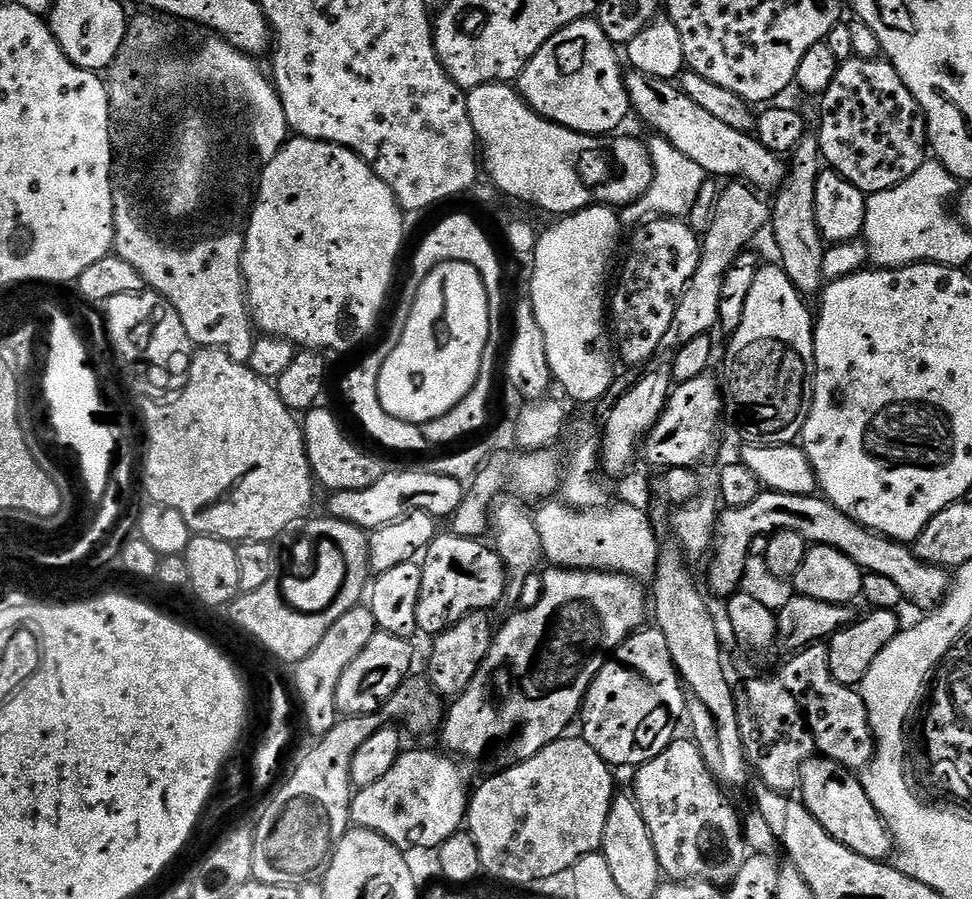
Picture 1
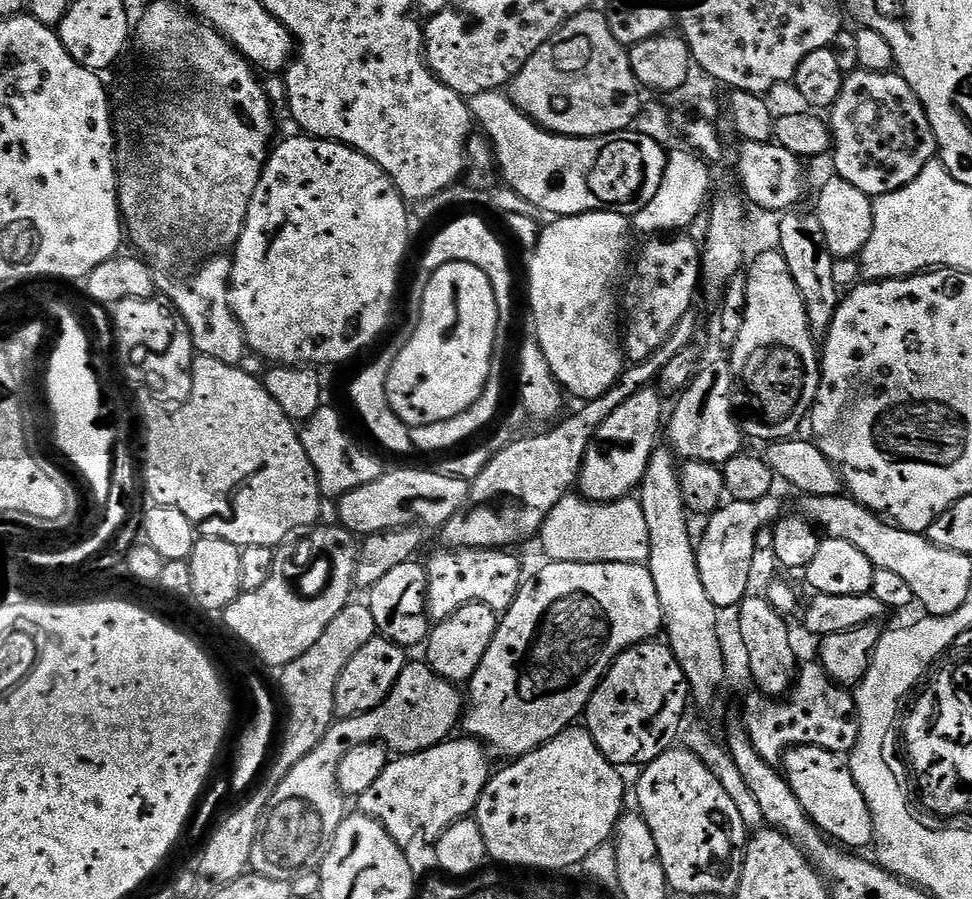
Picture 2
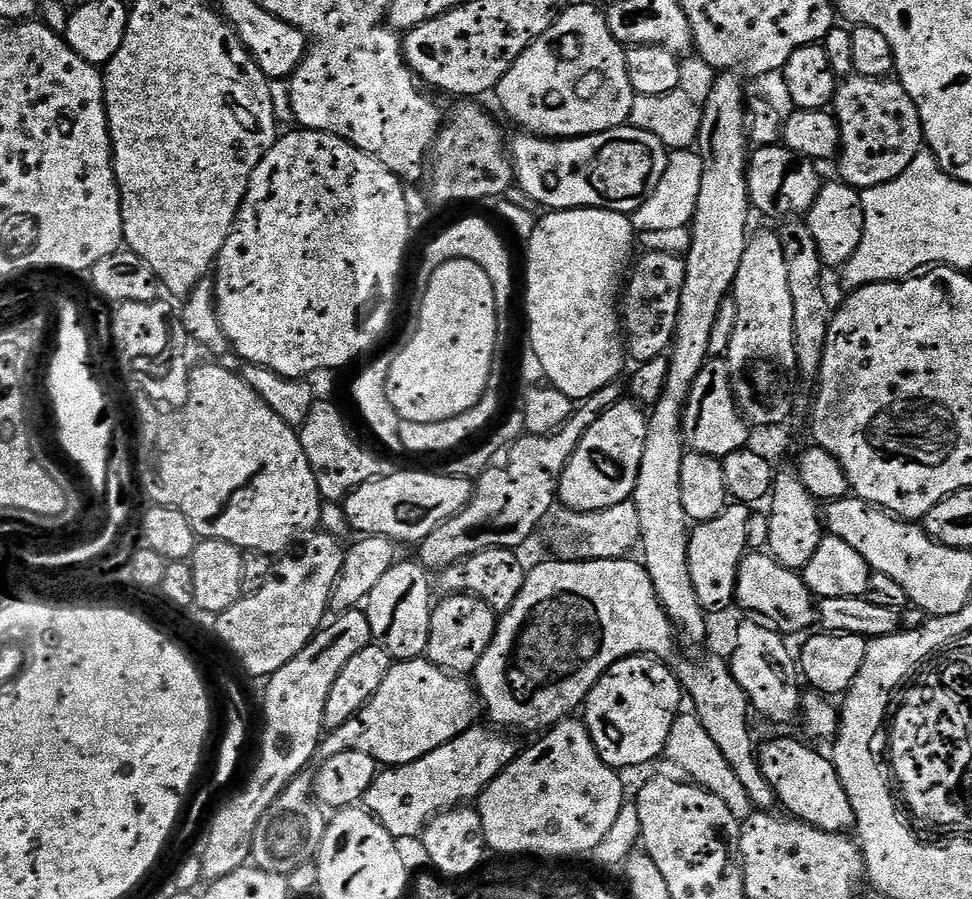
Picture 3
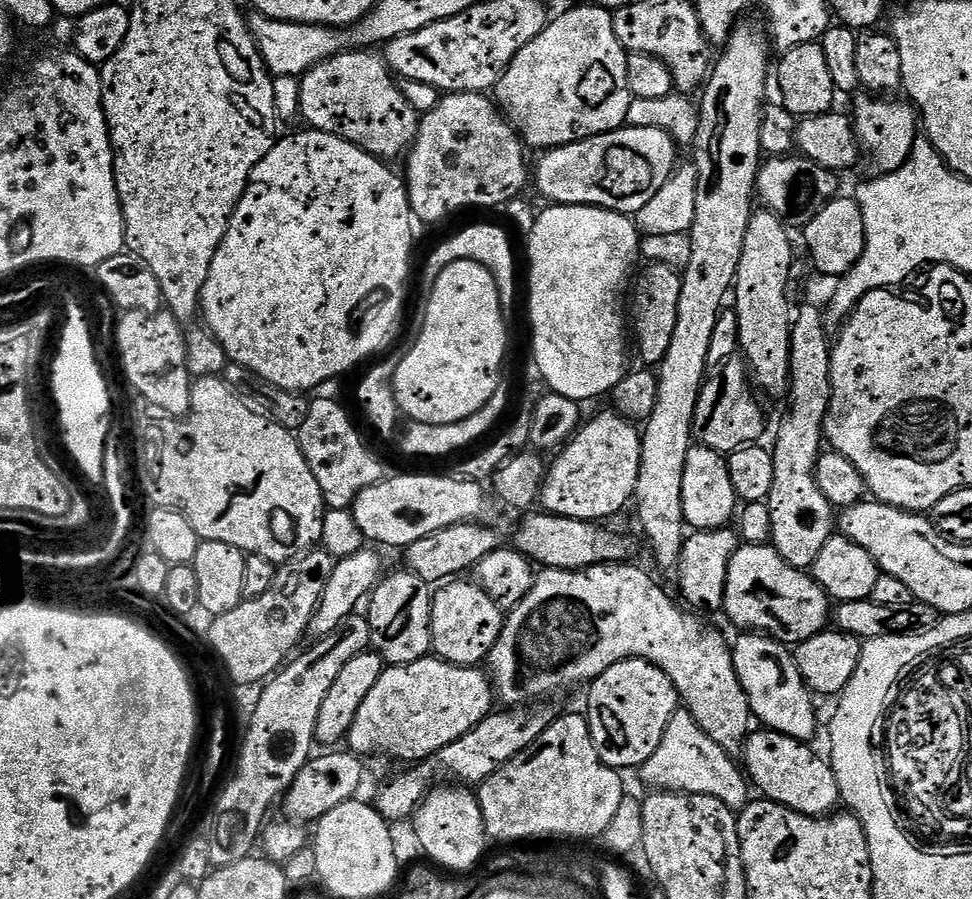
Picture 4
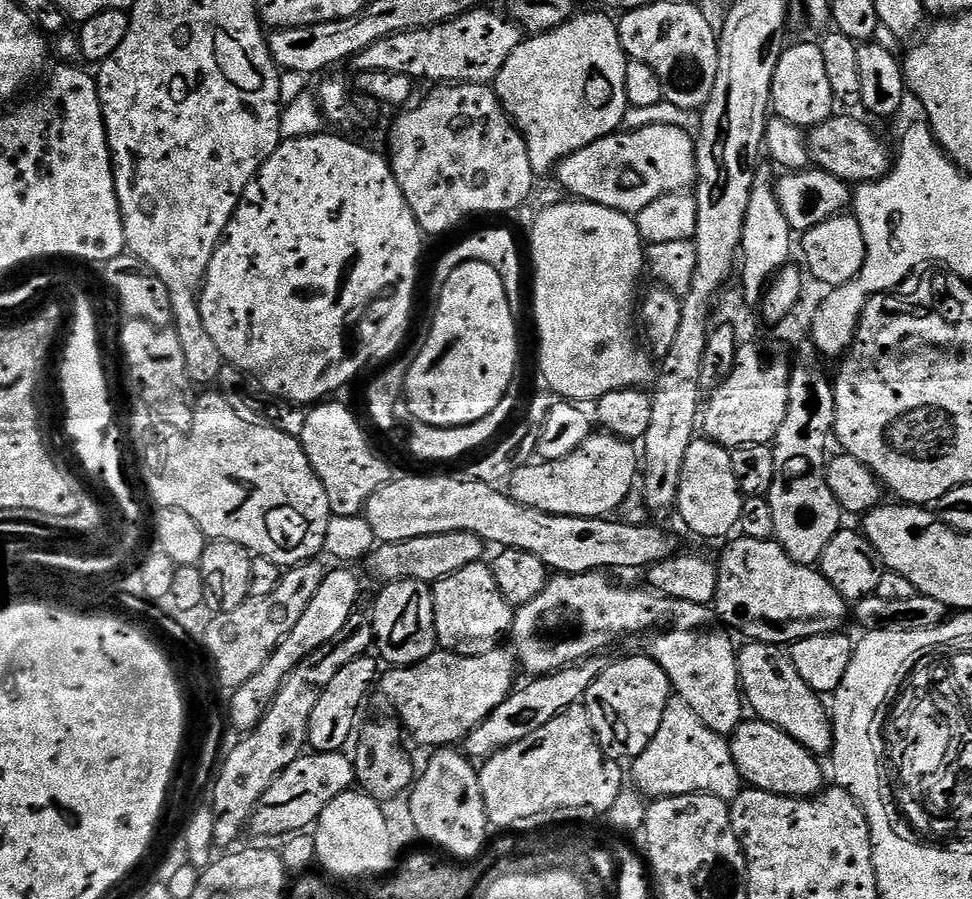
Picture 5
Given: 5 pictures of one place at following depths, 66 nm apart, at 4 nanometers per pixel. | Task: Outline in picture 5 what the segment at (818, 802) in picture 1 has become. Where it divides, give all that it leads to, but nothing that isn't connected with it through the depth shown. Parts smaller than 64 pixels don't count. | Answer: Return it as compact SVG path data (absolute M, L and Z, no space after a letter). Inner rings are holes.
M741 720L738 727L732 731L730 743L732 757L745 785L761 788L770 794L801 798L817 795L825 787L824 772L820 769L821 761L807 752L797 740L790 738L790 734L786 734L781 728L775 728L765 720Z

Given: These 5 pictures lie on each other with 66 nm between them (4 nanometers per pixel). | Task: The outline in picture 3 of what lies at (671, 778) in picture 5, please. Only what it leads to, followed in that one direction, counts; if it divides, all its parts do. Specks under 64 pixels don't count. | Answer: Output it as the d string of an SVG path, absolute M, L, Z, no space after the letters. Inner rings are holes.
M681 714L677 716L674 726L670 730L670 738L664 747L664 756L676 768L681 768L683 775L691 783L699 784L707 792L712 792L726 806L730 806L730 814L734 818L743 822L745 818L752 815L754 809L750 802L750 794L746 794L740 779L730 770L730 762L726 762L726 757L722 755L722 750L718 750L718 745L710 739L710 734L706 734L706 726L694 714Z

